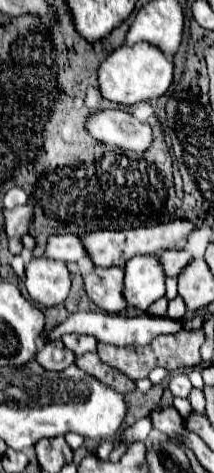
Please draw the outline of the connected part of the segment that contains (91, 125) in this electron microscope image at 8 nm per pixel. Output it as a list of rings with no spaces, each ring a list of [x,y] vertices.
[[[120,109],[94,111],[86,117],[86,131],[100,143],[126,147],[132,151],[146,151],[152,143],[152,129],[140,123],[130,113]]]

